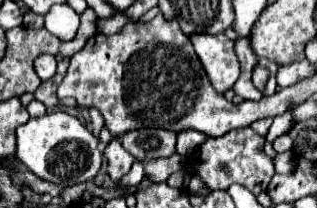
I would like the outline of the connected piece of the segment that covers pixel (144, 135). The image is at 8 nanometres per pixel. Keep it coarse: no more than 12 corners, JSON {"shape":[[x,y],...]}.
{"shape":[[130,130],[122,146],[140,162],[176,152],[176,134]]}

